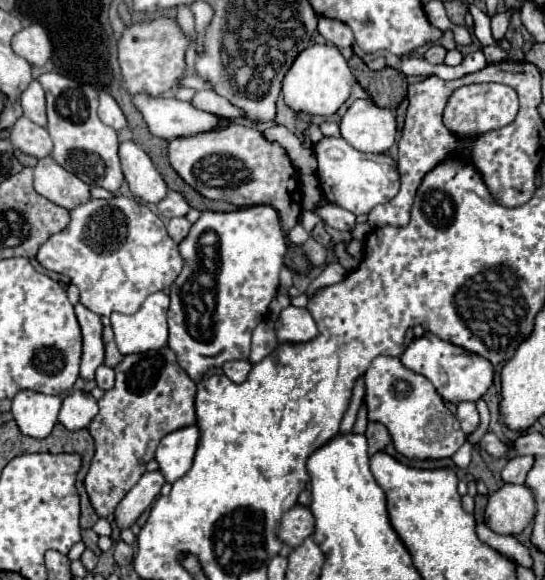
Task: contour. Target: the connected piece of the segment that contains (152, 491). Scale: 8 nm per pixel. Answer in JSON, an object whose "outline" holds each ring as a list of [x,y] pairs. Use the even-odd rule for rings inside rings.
{"outline":[[[147,471],[137,485],[125,495],[125,499],[121,501],[121,505],[117,505],[115,515],[117,515],[117,525],[121,529],[131,527],[139,515],[153,503],[153,499],[159,495],[161,485],[165,485],[165,477],[163,473],[157,471]]]}

